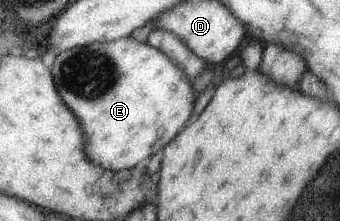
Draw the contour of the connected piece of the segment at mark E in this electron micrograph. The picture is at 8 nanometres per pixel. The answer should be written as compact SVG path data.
M130 36L121 37L112 41L102 43L89 43L82 47L75 47L59 53L59 56L55 56L55 62L49 68L54 84L56 85L56 91L61 102L74 114L76 121L79 123L83 133L83 140L85 140L85 146L83 146L83 152L87 156L87 160L95 162L95 164L101 164L101 167L110 171L122 171L123 169L130 169L140 162L145 162L154 152L162 150L176 134L179 132L179 128L183 126L183 123L188 119L193 109L199 110L197 107L197 100L193 102L192 90L190 88L190 82L183 71L174 62L171 62L167 55L164 55L160 50L150 47L146 43L139 43L132 39Z

